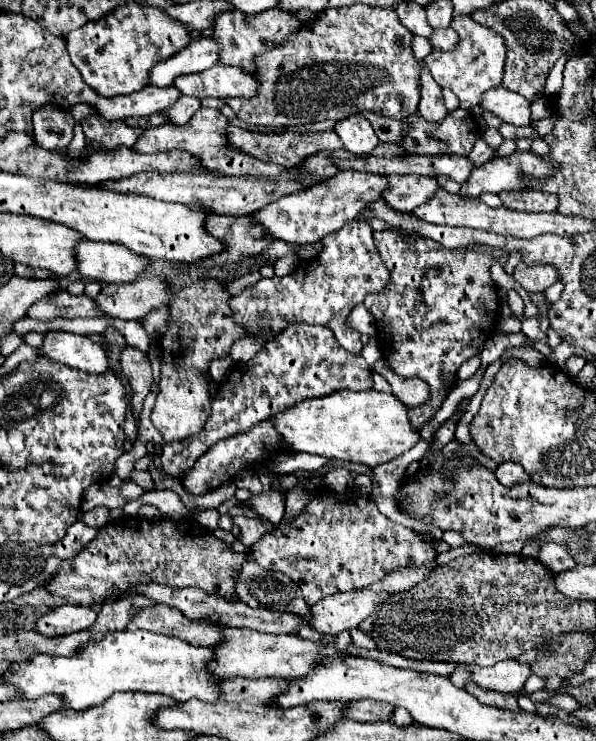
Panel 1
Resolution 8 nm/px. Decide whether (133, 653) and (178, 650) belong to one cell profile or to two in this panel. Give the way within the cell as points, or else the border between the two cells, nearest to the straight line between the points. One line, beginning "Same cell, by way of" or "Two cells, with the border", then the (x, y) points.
Same cell, by way of (155, 653)

